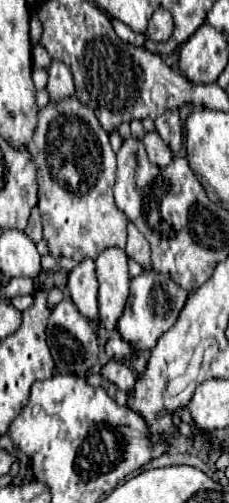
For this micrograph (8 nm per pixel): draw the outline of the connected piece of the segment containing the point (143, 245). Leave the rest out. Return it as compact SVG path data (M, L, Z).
M129 222L127 226L127 248L125 248L127 256L133 258L137 264L141 264L145 270L151 264L151 252L149 252L149 242L145 240L145 236L135 228L135 224Z

